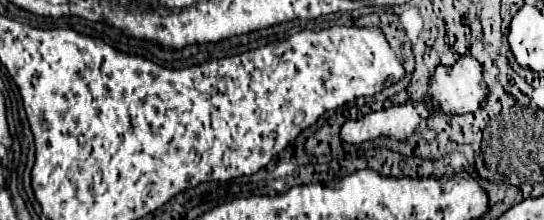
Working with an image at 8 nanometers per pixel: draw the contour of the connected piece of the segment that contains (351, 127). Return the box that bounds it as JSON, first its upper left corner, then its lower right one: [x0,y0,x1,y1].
[340,101,422,145]

